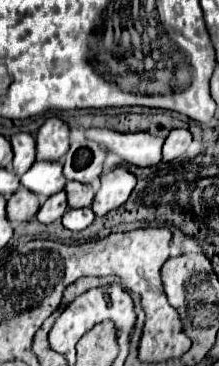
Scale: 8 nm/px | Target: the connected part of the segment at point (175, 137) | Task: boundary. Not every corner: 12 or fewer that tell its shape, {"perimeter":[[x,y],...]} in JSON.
{"perimeter":[[171,130],[163,162],[179,158],[191,144],[189,130]]}

